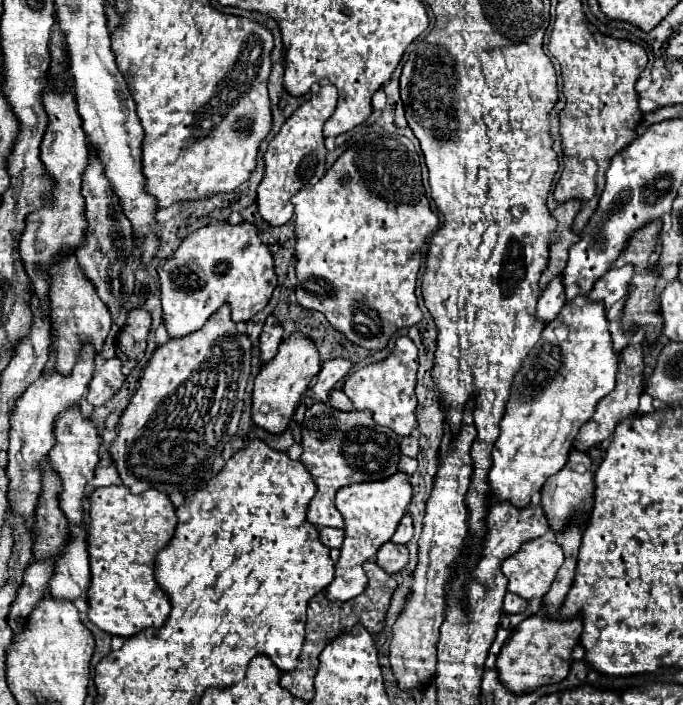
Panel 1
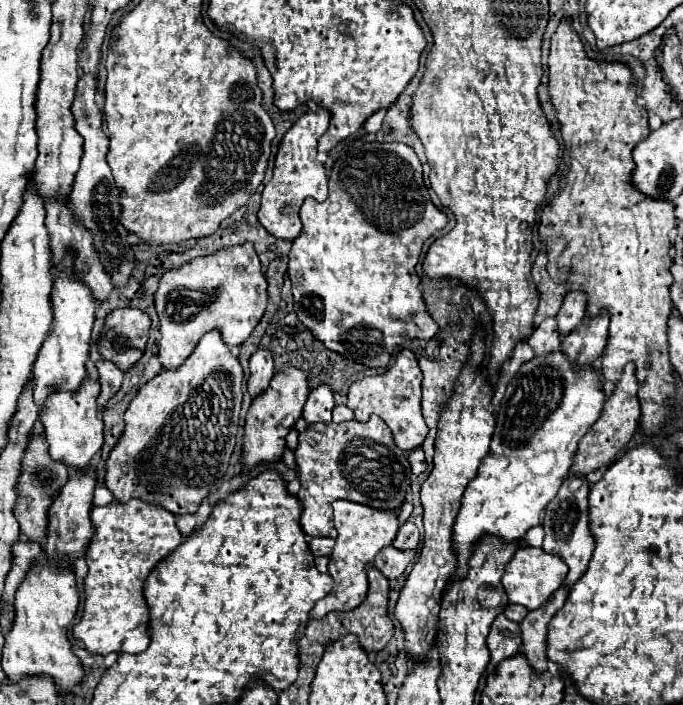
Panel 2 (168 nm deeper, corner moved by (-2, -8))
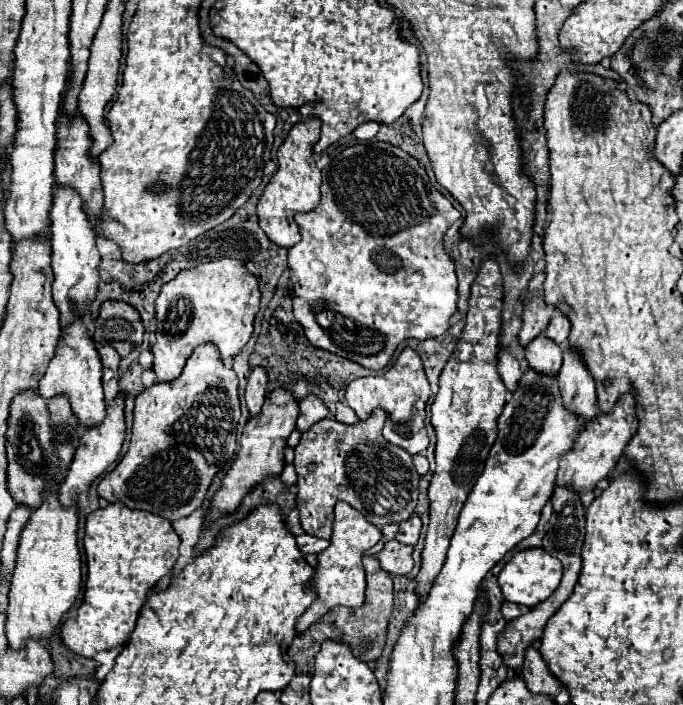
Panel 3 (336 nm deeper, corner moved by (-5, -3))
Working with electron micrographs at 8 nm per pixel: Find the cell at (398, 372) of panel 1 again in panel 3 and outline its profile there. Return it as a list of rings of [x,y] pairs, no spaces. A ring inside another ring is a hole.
[[[405,347],[401,355],[397,357],[395,365],[383,373],[383,375],[369,375],[363,379],[355,379],[345,389],[347,405],[357,413],[357,417],[363,421],[373,411],[373,407],[379,407],[387,413],[387,429],[383,429],[383,437],[391,441],[393,445],[403,447],[407,453],[417,455],[429,447],[429,435],[425,429],[425,405],[431,397],[429,381],[423,371],[423,363],[419,355]]]

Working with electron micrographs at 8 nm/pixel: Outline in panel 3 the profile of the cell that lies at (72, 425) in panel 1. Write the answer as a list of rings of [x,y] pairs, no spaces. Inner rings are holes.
[[[75,313],[73,325],[61,327],[57,351],[55,351],[55,357],[51,359],[45,375],[39,381],[39,393],[43,397],[67,393],[73,413],[77,415],[79,423],[85,427],[97,425],[105,417],[105,397],[103,397],[103,387],[101,387],[101,371],[103,371],[103,365],[99,361],[99,353],[95,349],[95,343],[91,339],[91,335],[87,333],[87,327],[79,319],[79,313]]]

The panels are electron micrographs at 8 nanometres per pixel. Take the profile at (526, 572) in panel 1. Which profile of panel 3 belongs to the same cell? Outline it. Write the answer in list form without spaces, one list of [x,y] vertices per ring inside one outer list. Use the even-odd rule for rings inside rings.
[[[543,549],[517,551],[499,573],[499,587],[501,587],[501,593],[505,597],[505,601],[501,605],[501,613],[503,613],[505,621],[513,621],[513,619],[521,617],[523,613],[527,613],[529,611],[527,607],[533,607],[533,605],[545,601],[557,589],[559,581],[561,581],[561,561],[559,559],[551,557]]]

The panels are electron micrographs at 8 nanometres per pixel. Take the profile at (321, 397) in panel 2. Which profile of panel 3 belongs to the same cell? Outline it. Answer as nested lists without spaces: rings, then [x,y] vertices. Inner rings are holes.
[[[309,395],[309,397],[305,397],[301,403],[299,403],[299,417],[297,417],[297,423],[295,423],[295,427],[297,427],[297,431],[307,431],[313,423],[317,423],[319,419],[325,419],[329,415],[329,411],[327,411],[327,407],[323,405],[323,401],[321,399],[317,399],[317,397],[313,397],[313,395]]]

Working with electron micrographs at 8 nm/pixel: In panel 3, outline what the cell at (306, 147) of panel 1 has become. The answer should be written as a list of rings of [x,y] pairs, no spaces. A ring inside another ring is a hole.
[[[311,117],[303,123],[297,123],[291,133],[287,135],[287,139],[283,141],[283,145],[279,147],[279,167],[275,171],[275,175],[271,177],[271,181],[267,183],[259,203],[257,203],[257,217],[259,217],[259,225],[265,231],[265,235],[279,247],[293,247],[301,235],[299,235],[299,227],[293,219],[293,215],[297,211],[311,211],[319,205],[321,199],[321,171],[315,165],[315,157],[313,157],[313,145],[319,141],[319,131],[321,131],[321,121]]]

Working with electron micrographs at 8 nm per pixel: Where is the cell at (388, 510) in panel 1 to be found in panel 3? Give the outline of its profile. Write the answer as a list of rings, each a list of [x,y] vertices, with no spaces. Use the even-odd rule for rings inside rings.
[[[339,501],[335,505],[335,519],[333,519],[333,535],[331,543],[325,551],[317,555],[317,567],[311,577],[311,587],[317,591],[317,601],[299,617],[299,625],[295,627],[297,635],[303,633],[309,625],[319,621],[329,609],[335,605],[345,605],[345,607],[361,607],[365,601],[365,569],[361,565],[363,553],[371,549],[377,541],[381,539],[381,531],[371,525],[359,511],[355,511],[351,505],[345,501]]]

